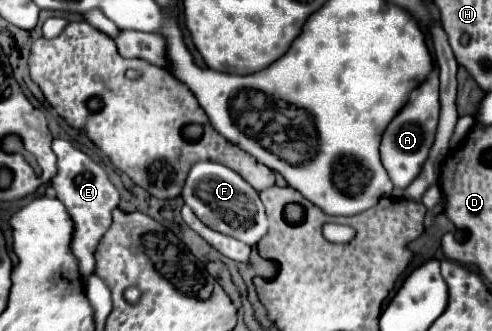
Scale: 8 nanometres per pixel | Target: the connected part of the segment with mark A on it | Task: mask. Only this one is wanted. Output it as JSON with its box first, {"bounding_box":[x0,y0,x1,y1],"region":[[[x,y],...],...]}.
{"bounding_box":[381,66,439,188],"region":[[[435,66],[433,76],[411,96],[411,100],[405,104],[405,108],[393,118],[393,122],[387,126],[381,142],[381,162],[395,184],[395,188],[407,188],[421,172],[429,150],[435,142],[437,132],[437,120],[439,120],[439,72]]]}

